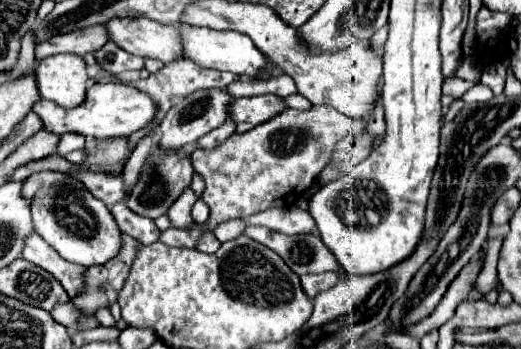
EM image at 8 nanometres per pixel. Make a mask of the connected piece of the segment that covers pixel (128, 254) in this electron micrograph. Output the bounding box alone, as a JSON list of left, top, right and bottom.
[71,234,141,314]

